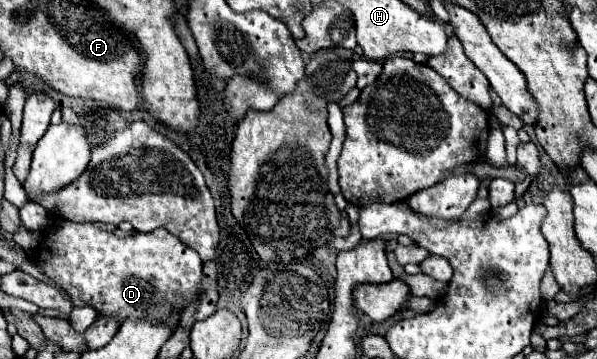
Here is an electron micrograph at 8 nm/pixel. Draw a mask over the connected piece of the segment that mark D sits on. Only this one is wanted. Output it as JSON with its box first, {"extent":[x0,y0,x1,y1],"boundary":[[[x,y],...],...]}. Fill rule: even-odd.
{"extent":[35,221,203,323],"boundary":[[[65,221],[43,237],[35,263],[43,269],[45,275],[49,275],[69,293],[75,307],[89,305],[105,317],[115,317],[119,323],[129,317],[145,319],[149,323],[171,323],[177,319],[177,311],[189,303],[195,303],[201,293],[203,261],[179,237],[169,235],[169,231],[163,227],[149,233],[133,231],[133,235],[117,239],[111,231],[101,231],[91,223]]]}

